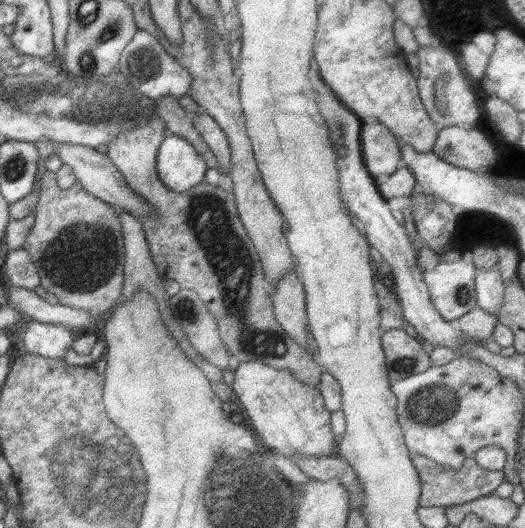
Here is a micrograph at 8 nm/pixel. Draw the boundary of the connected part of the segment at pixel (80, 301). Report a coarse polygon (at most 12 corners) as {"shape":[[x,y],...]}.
{"shape":[[41,179],[23,251],[59,305],[123,295],[115,209]]}

